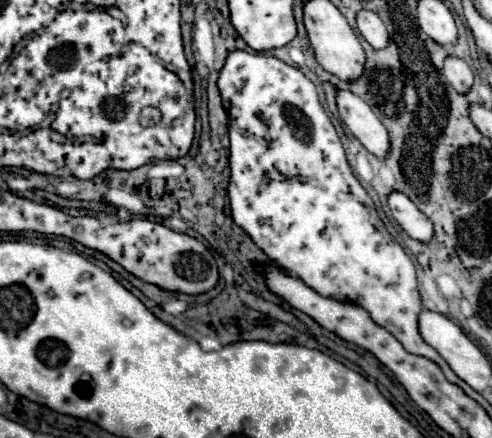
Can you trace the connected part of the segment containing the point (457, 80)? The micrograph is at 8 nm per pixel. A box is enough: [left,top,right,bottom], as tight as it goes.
[443,56,473,94]

